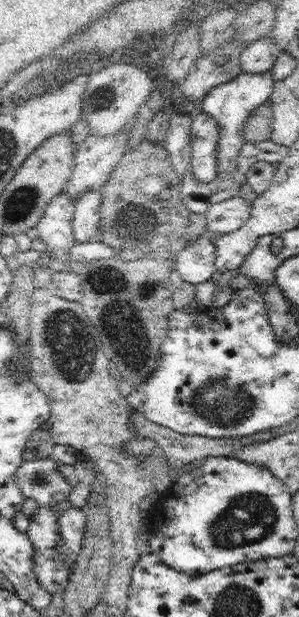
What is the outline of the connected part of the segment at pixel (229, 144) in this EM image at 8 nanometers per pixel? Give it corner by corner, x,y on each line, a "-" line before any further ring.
271,70
267,72
239,73
233,80
225,84
214,86
202,100
203,112
212,116
221,127
218,139
217,164
221,176
233,172
237,168
235,158
239,156
241,144
245,141
244,129
249,114
263,102
270,100
274,85
274,76

